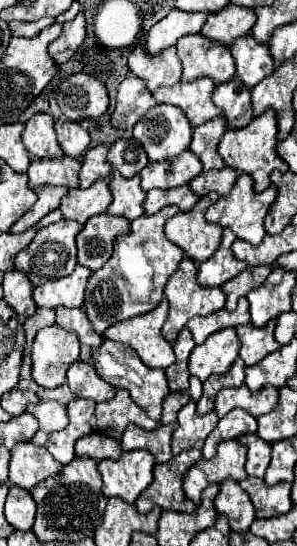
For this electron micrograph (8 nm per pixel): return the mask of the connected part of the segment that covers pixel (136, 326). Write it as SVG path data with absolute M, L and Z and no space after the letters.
M162 299L156 309L140 317L132 317L132 321L120 321L120 325L112 325L112 329L108 329L104 337L130 345L144 365L166 369L174 361L172 343L168 343L160 333L166 317L168 301Z

